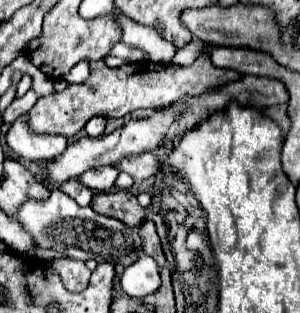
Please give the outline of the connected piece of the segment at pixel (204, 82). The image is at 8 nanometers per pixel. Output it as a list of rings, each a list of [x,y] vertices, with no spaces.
[[[208,53],[198,57],[190,67],[142,61],[126,63],[120,69],[110,69],[104,61],[90,61],[90,77],[78,85],[68,85],[62,93],[38,99],[38,103],[28,111],[28,123],[36,133],[74,137],[96,115],[110,119],[124,117],[136,109],[162,109],[186,95],[198,97],[208,89],[226,85],[236,77],[236,71],[214,67]]]

